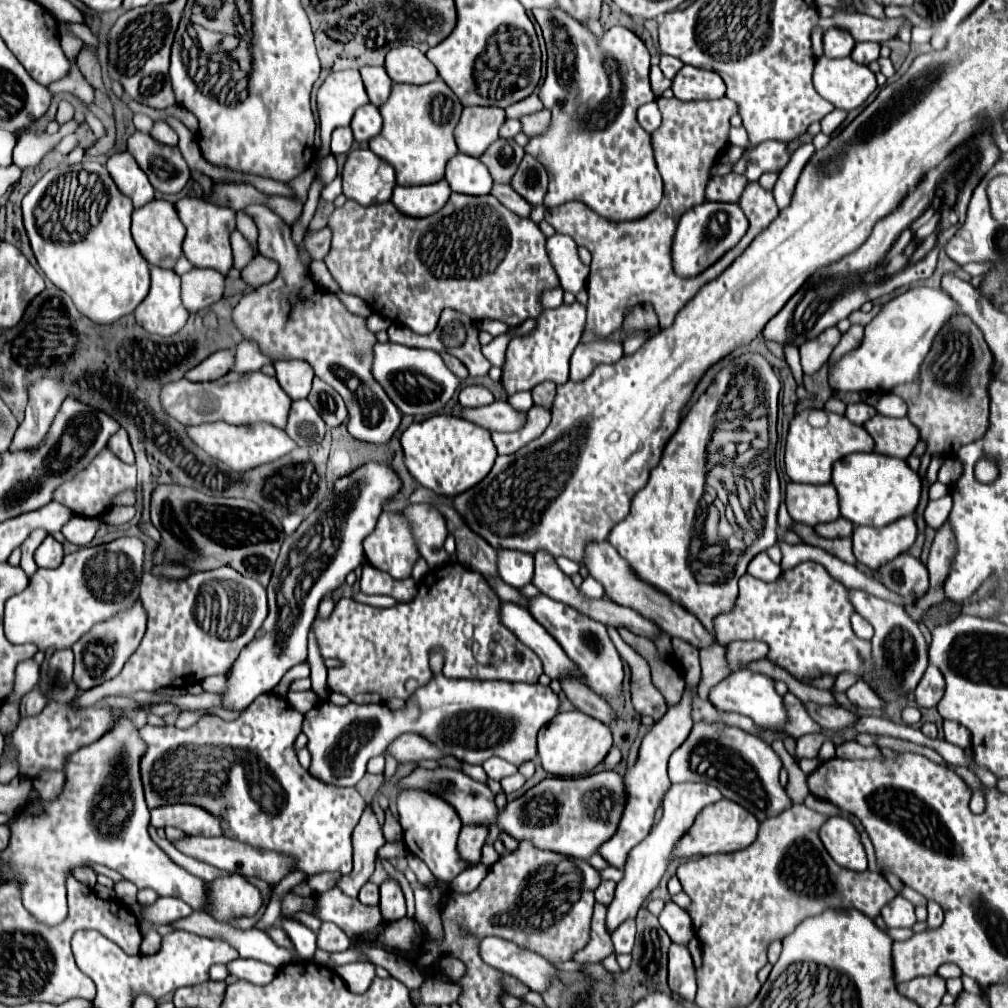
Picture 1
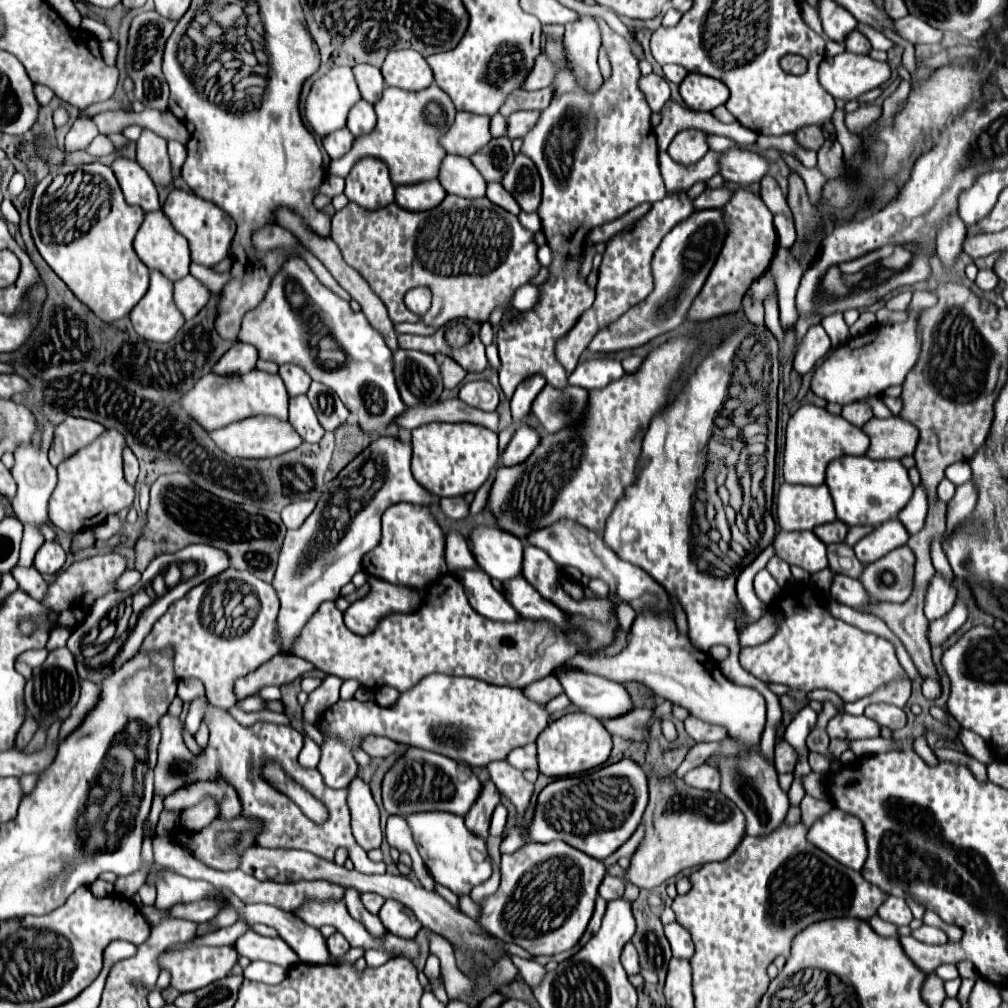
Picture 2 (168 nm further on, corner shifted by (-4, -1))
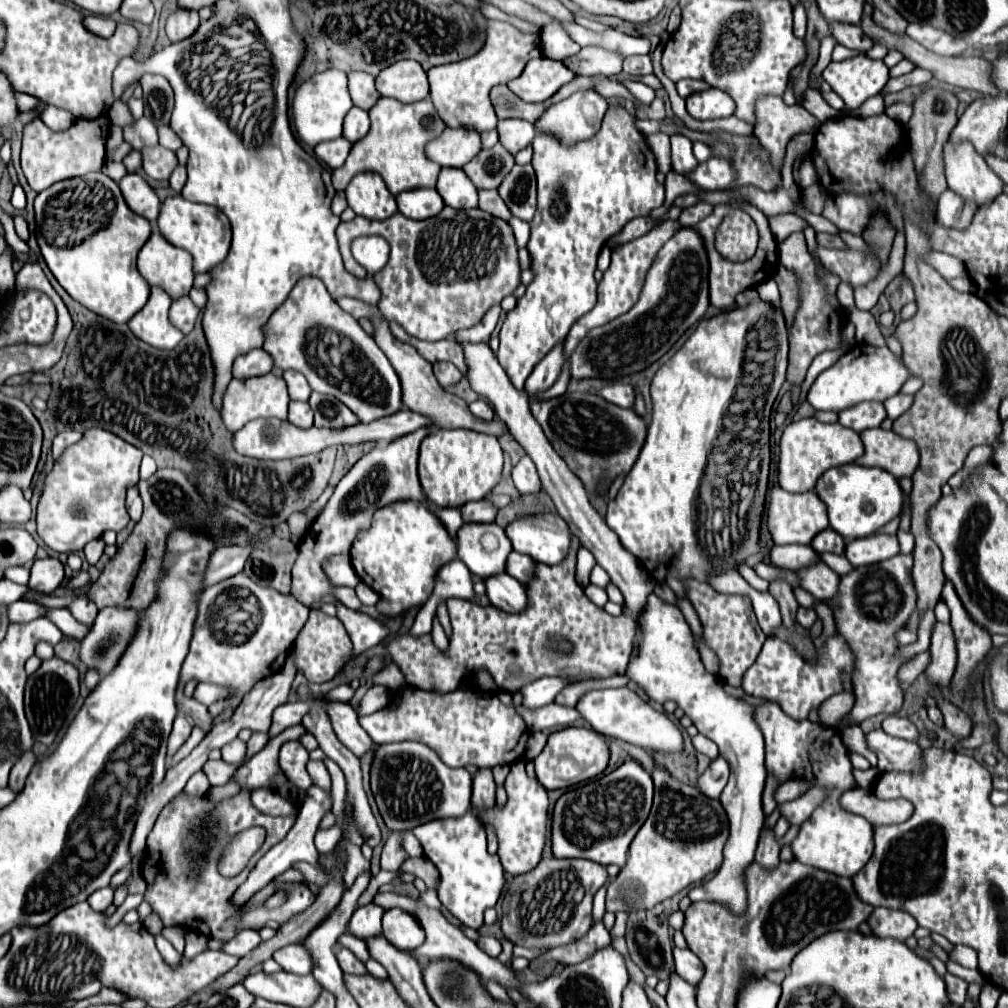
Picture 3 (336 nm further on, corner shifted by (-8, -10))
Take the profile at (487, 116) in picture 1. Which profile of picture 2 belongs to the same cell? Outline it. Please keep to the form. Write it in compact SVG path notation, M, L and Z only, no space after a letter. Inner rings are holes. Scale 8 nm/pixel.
M458 112L454 124L450 126L448 134L440 138L440 144L448 154L458 156L472 156L484 144L490 142L490 116L472 114L472 112Z

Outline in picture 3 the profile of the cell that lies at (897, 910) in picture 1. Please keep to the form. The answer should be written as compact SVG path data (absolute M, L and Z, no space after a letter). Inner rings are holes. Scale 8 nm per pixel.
M876 907L870 913L870 917L866 919L866 923L870 925L872 935L892 937L892 939L898 939L898 941L908 939L918 929L918 923L906 911L884 909L884 907Z

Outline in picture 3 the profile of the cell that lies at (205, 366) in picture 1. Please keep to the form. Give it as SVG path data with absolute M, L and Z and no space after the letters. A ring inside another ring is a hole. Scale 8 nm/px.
M252 349L246 355L240 355L234 363L234 377L258 377L272 371L272 357L264 349Z

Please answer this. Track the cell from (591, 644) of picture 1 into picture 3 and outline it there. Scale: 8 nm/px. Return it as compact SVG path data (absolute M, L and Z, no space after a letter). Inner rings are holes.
M508 573L492 575L492 579L484 579L484 585L490 603L506 613L520 613L528 603L526 587L512 579Z

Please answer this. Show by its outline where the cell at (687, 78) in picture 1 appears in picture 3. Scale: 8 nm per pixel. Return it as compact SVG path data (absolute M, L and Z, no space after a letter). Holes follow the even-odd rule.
M708 89L696 95L690 95L686 99L686 111L700 121L706 119L722 119L730 117L736 111L736 105L728 93L722 93L720 89Z

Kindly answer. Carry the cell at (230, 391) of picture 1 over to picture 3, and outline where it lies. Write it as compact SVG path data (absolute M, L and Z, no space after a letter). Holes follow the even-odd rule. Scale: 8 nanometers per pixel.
M268 373L264 377L250 377L250 379L232 379L222 401L222 421L230 431L242 429L248 421L258 417L278 417L286 419L288 415L288 391L282 377Z

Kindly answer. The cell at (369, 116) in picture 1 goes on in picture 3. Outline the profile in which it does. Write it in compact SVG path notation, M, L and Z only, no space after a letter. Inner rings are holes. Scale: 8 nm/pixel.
M352 107L346 117L344 117L344 131L342 131L342 137L348 139L350 143L356 143L358 139L362 139L370 129L370 119L368 119L368 113L364 109L358 109L358 107Z

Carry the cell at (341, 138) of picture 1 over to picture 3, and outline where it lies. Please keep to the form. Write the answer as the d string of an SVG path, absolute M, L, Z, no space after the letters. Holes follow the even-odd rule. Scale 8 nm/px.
M338 137L338 139L332 139L332 141L324 141L320 143L316 149L314 149L314 155L326 163L330 169L338 169L344 165L348 153L352 149L352 143L348 143L346 139Z

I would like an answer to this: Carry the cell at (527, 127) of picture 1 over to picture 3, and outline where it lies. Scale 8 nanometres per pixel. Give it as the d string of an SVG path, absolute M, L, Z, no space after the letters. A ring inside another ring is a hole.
M504 119L504 121L498 121L496 131L498 131L500 143L512 155L516 155L526 145L530 145L532 139L534 139L534 135L536 135L536 129L532 127L532 123L520 121L520 119Z

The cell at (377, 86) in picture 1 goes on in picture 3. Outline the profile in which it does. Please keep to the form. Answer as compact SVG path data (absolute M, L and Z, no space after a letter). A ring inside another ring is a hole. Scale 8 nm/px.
M360 71L348 73L348 93L352 97L352 103L364 111L368 111L380 97L374 87L374 77Z

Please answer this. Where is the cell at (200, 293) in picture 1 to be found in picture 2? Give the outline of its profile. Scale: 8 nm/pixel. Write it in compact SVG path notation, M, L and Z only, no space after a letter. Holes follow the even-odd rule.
M184 276L174 282L174 302L186 320L194 318L210 300L210 290L194 276Z

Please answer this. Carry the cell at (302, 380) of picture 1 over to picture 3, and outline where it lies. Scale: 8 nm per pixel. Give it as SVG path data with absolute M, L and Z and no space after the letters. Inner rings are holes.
M284 371L284 381L288 383L290 399L296 399L296 401L308 401L310 385L308 385L308 381L306 381L300 373L296 373L296 371Z

